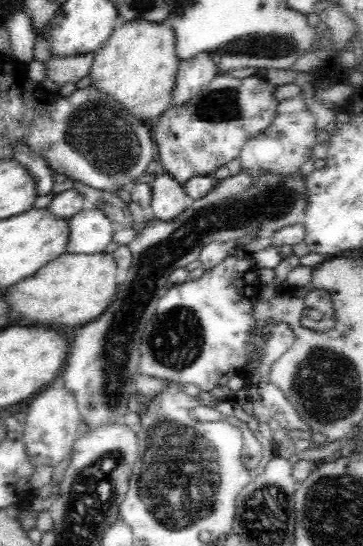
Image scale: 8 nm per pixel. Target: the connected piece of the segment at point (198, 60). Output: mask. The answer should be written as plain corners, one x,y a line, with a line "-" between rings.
200,51
190,59
182,60
174,89
173,105
182,105
194,95
203,92
218,75
219,69
208,51

